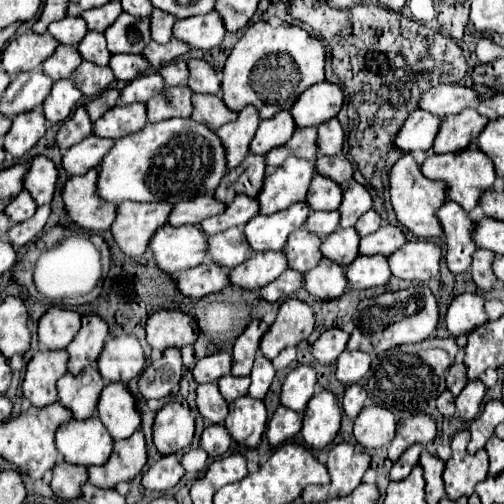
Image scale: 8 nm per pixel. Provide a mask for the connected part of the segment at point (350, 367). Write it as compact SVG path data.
M344 350L344 354L338 356L336 360L336 378L346 386L358 382L368 370L370 370L370 356L360 350L356 352Z

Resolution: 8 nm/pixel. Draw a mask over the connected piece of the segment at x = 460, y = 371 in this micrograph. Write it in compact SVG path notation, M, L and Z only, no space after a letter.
M452 364L446 372L446 386L452 390L454 396L460 394L460 390L466 386L468 376L466 376L466 366L464 364Z

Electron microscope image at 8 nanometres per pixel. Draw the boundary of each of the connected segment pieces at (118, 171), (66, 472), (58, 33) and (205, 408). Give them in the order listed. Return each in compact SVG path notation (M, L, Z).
M172 118L172 120L164 120L156 124L146 124L140 132L134 132L116 140L112 150L100 162L96 194L102 200L112 202L112 204L120 204L124 200L176 204L180 200L192 200L200 194L212 194L224 174L226 174L224 148L220 140L216 140L216 134L208 130L204 124L198 124L190 118L184 118L184 120Z
M58 462L52 470L52 490L66 500L76 500L82 496L82 486L88 482L88 470L86 468L72 468L72 464Z
M66 16L66 18L58 20L58 22L52 22L52 24L48 26L48 32L50 32L50 36L52 36L58 44L76 46L76 44L80 44L80 40L86 36L88 28L86 28L84 20Z
M200 384L196 406L208 424L224 424L228 416L228 402L218 392L216 384Z

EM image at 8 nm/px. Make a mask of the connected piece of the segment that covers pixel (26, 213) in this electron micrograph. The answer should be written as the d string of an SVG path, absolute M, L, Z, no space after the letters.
M20 192L20 194L6 206L4 214L10 218L12 224L24 222L24 220L28 220L28 218L36 212L36 204L32 204L30 198L32 198L32 196L28 196L26 192Z

